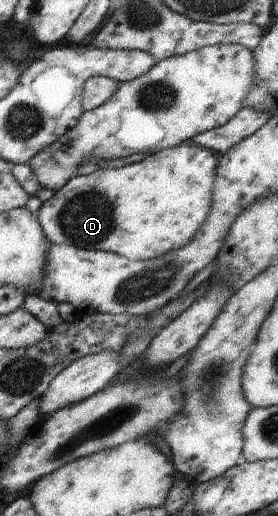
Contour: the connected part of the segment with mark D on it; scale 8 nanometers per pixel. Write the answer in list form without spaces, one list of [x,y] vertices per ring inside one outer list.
[[[193,143],[165,148],[136,164],[72,177],[37,211],[52,245],[115,251],[128,260],[159,257],[185,245],[209,213],[219,155]]]

